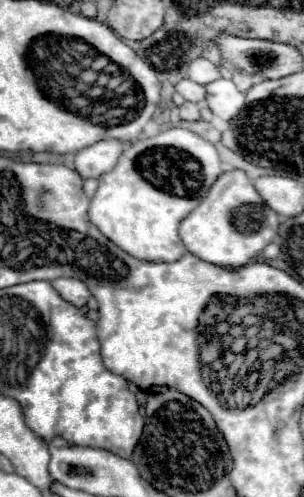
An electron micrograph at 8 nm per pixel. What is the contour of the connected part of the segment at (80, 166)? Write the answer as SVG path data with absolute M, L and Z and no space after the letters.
M102 140L96 142L74 156L74 168L82 178L100 178L100 174L106 174L112 170L116 160L120 158L124 150L124 144L116 140Z

